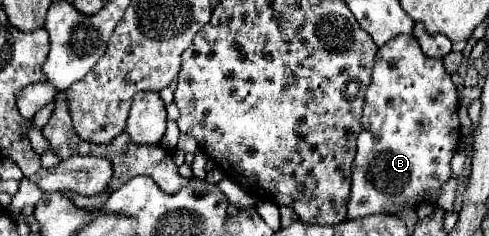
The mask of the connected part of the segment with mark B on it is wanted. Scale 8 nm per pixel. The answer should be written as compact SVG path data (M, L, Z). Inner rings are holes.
M396 36L378 48L374 58L372 82L366 90L362 112L362 130L358 134L358 150L352 166L352 192L348 202L348 218L364 218L378 212L400 214L402 206L424 192L434 192L452 178L450 160L460 140L456 86L444 70L442 60L422 54L414 36Z

